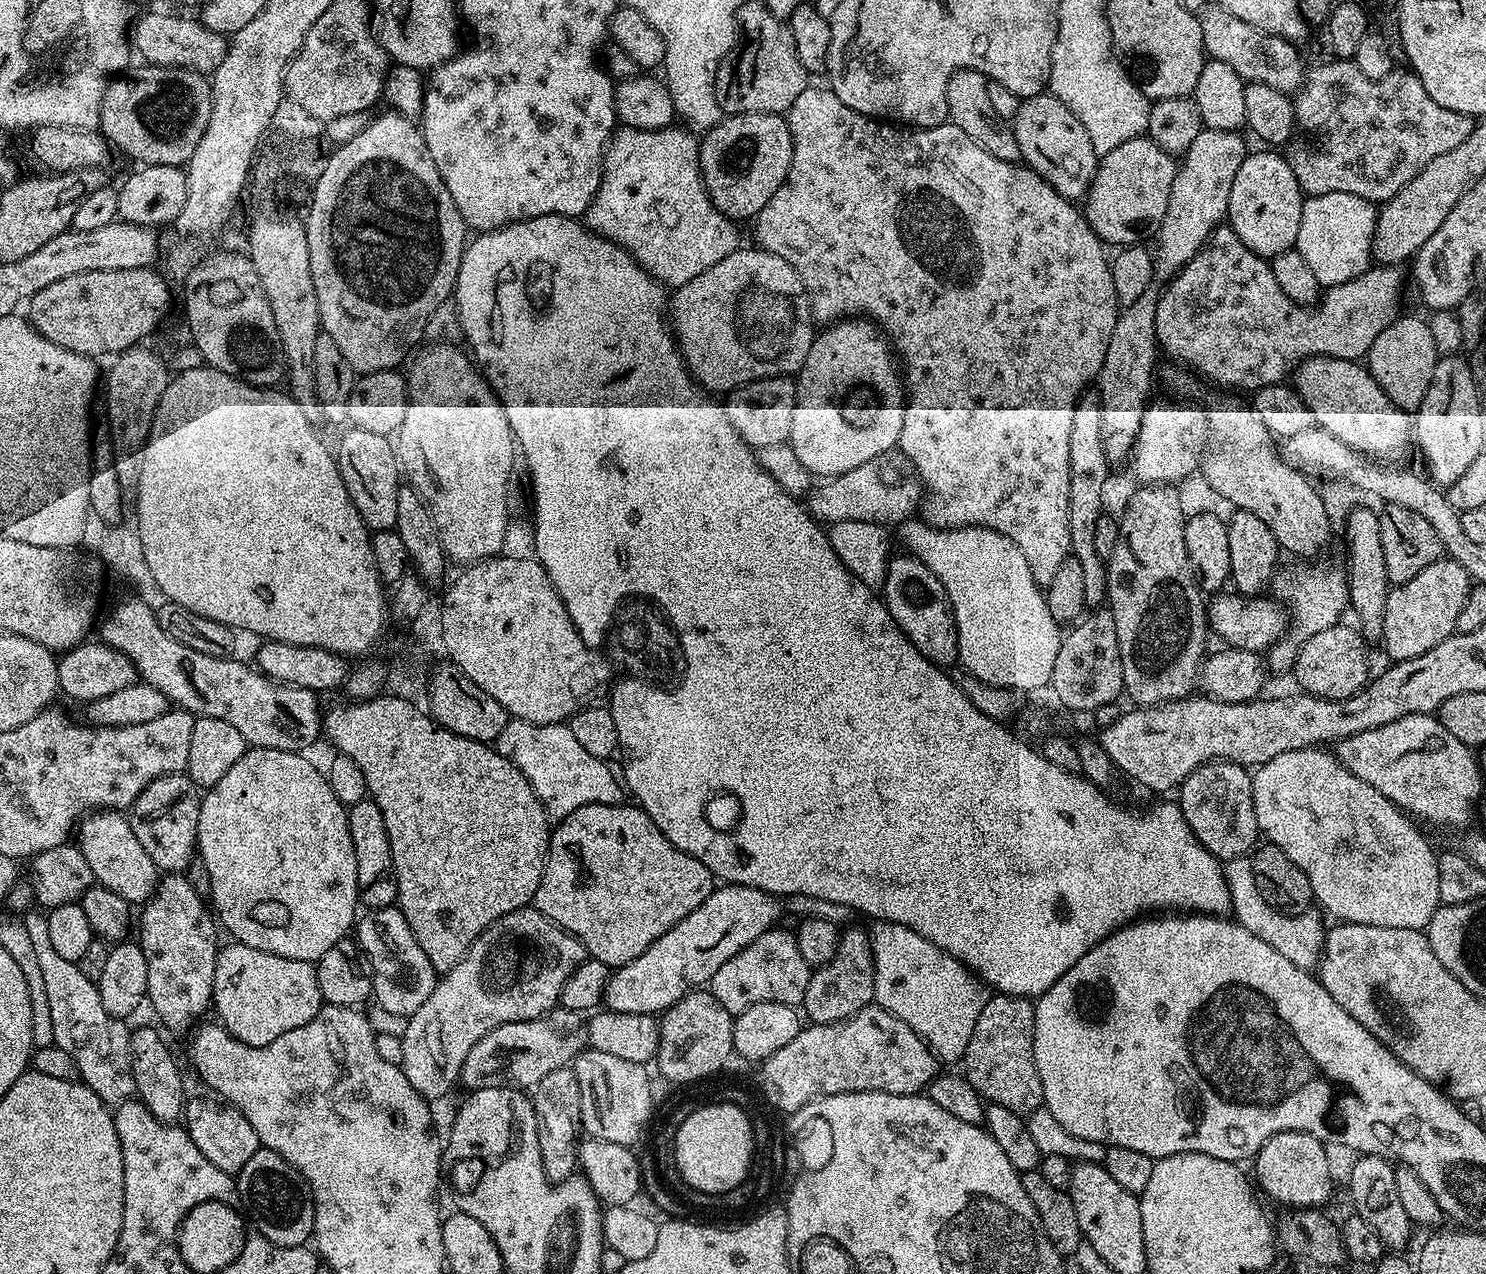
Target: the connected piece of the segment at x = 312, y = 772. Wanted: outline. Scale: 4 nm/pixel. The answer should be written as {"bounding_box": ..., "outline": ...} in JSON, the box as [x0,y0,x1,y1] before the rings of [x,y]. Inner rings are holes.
{"bounding_box":[196,747,358,962],"outline":[[[249,747],[248,751],[242,754],[242,758],[238,758],[238,762],[234,762],[234,766],[230,766],[230,770],[226,770],[226,775],[222,777],[222,782],[218,782],[213,788],[207,789],[203,793],[200,801],[200,813],[198,814],[198,834],[196,842],[198,845],[199,859],[204,859],[204,868],[208,871],[208,884],[212,887],[212,900],[210,896],[210,904],[214,909],[215,915],[218,917],[219,923],[228,927],[228,932],[233,941],[245,944],[246,946],[254,946],[254,950],[266,950],[275,956],[282,958],[290,958],[291,960],[307,960],[315,962],[322,958],[322,954],[326,954],[326,950],[330,950],[330,946],[334,946],[334,942],[345,939],[353,931],[354,925],[357,923],[356,908],[358,909],[358,862],[354,858],[354,842],[350,842],[350,826],[348,825],[348,808],[342,802],[338,802],[338,798],[334,798],[334,790],[330,790],[328,785],[328,777],[323,771],[320,772],[307,760],[307,755],[298,752],[287,752],[286,750],[274,750],[273,748],[253,748]]]}

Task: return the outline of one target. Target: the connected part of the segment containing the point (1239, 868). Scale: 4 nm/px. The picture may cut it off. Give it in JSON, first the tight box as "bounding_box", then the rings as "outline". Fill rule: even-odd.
{"bounding_box":[1224,856,1326,970],"outline":[[[1239,856],[1227,861],[1224,864],[1224,877],[1226,886],[1230,886],[1231,915],[1236,923],[1242,925],[1246,930],[1250,930],[1250,934],[1262,938],[1262,942],[1274,946],[1274,950],[1278,950],[1278,954],[1283,954],[1289,962],[1294,962],[1294,966],[1312,970],[1319,965],[1326,935],[1325,917],[1319,911],[1309,910],[1299,912],[1296,916],[1290,916],[1288,913],[1280,912],[1274,906],[1270,906],[1266,902],[1266,898],[1262,898],[1262,894],[1254,882],[1254,870],[1248,856]]]}

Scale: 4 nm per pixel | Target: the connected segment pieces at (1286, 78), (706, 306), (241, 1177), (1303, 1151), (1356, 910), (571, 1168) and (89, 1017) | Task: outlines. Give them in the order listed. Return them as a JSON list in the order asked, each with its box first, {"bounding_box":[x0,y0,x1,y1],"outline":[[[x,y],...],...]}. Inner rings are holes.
[{"bounding_box":[1199,10,1306,94],"outline":[[[1208,10],[1199,17],[1202,26],[1202,42],[1204,51],[1218,62],[1226,62],[1234,74],[1250,84],[1265,84],[1274,90],[1292,94],[1304,83],[1306,63],[1300,57],[1301,49],[1289,40],[1266,34],[1250,22],[1242,22],[1242,18],[1234,18],[1234,14],[1223,10]]]},{"bounding_box":[670,246,814,394],"outline":[[[751,246],[752,248],[737,247],[726,258],[722,258],[722,262],[718,262],[714,266],[710,266],[710,270],[706,270],[702,274],[698,274],[698,278],[690,278],[690,282],[679,285],[675,289],[676,292],[670,296],[670,328],[676,338],[681,356],[684,357],[684,366],[688,369],[689,376],[700,385],[701,388],[712,394],[727,394],[735,392],[737,388],[743,388],[745,384],[752,384],[756,380],[765,380],[771,376],[787,376],[799,373],[801,366],[806,362],[806,358],[810,354],[810,346],[814,339],[814,331],[812,332],[812,324],[814,325],[814,317],[812,314],[812,306],[808,298],[808,291],[804,289],[802,278],[794,270],[794,266],[790,266],[790,262],[786,262],[786,258],[782,258],[778,254],[770,254],[765,252],[759,246]]]},{"bounding_box":[235,1147,314,1248],"outline":[[[261,1147],[259,1152],[242,1166],[235,1177],[239,1203],[244,1203],[243,1211],[254,1225],[255,1231],[262,1233],[270,1242],[280,1248],[299,1248],[313,1239],[314,1198],[312,1187],[304,1175],[290,1162],[286,1162],[277,1152]],[[248,1211],[248,1212],[247,1212]],[[252,1220],[253,1222],[252,1222]]]},{"bounding_box":[1254,1132,1332,1210],"outline":[[[1279,1132],[1262,1145],[1254,1157],[1256,1180],[1259,1191],[1269,1196],[1276,1204],[1285,1204],[1288,1210],[1319,1209],[1332,1196],[1332,1164],[1328,1161],[1329,1149],[1323,1140],[1314,1138],[1309,1132]]]},{"bounding_box":[1251,746,1441,929],"outline":[[[1320,746],[1290,750],[1286,754],[1278,754],[1278,758],[1270,758],[1270,762],[1259,765],[1251,773],[1251,777],[1257,829],[1262,833],[1263,839],[1267,843],[1278,846],[1283,850],[1286,858],[1290,858],[1290,862],[1294,862],[1294,866],[1298,866],[1298,870],[1302,870],[1302,874],[1306,874],[1306,878],[1310,878],[1315,903],[1317,905],[1321,904],[1319,907],[1329,917],[1331,917],[1330,915],[1337,916],[1335,918],[1337,921],[1349,924],[1427,929],[1430,918],[1436,913],[1437,908],[1441,907],[1440,895],[1438,894],[1437,849],[1432,849],[1431,842],[1415,828],[1417,825],[1401,809],[1391,804],[1386,797],[1378,794],[1378,790],[1374,790],[1374,786],[1370,786],[1370,782],[1362,782],[1362,778],[1350,774],[1350,770],[1346,770],[1346,766],[1340,760],[1337,760],[1331,751]]]},{"bounding_box":[532,1067,581,1183],"outline":[[[571,1067],[552,1070],[533,1087],[532,1108],[538,1130],[539,1153],[542,1156],[543,1172],[552,1183],[560,1183],[571,1177],[578,1166],[578,1150],[575,1146],[581,1129],[581,1094],[576,1075]]]},{"bounding_box":[22,911,136,1106],"outline":[[[25,911],[22,919],[30,933],[34,955],[40,963],[40,973],[50,1006],[50,1019],[54,1025],[54,1044],[66,1050],[70,1058],[74,1058],[79,1079],[90,1090],[94,1090],[98,1098],[102,1098],[105,1106],[119,1106],[133,1099],[136,1096],[136,1083],[130,1058],[132,1032],[124,1025],[127,1023],[119,1016],[110,1015],[106,1006],[102,1006],[97,981],[86,978],[77,961],[62,958],[62,954],[54,951],[50,942],[48,917],[43,911]]]}]

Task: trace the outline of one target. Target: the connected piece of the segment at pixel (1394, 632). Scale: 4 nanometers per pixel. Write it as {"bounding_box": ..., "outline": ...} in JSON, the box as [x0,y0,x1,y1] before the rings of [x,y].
{"bounding_box":[1382,558,1470,661],"outline":[[[1447,558],[1438,559],[1430,566],[1426,566],[1426,570],[1422,570],[1422,574],[1414,574],[1414,578],[1410,578],[1410,582],[1395,585],[1389,591],[1384,607],[1382,645],[1384,644],[1385,650],[1388,651],[1389,661],[1418,658],[1426,650],[1438,646],[1446,637],[1453,635],[1456,632],[1458,614],[1466,602],[1469,591],[1470,578],[1466,574],[1466,570],[1462,570],[1462,566],[1458,566],[1458,562]]]}

